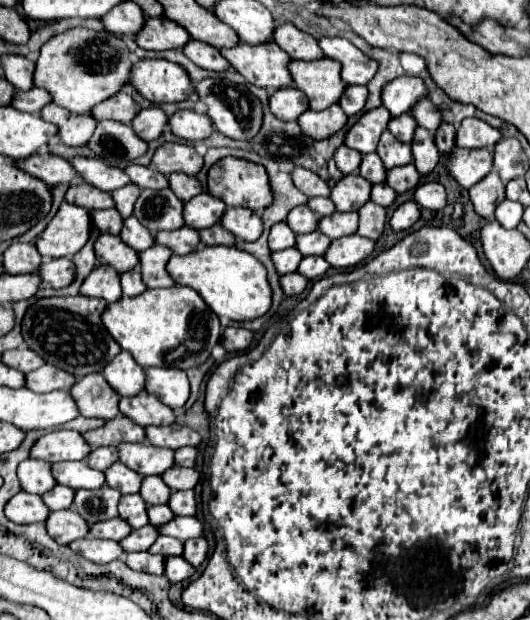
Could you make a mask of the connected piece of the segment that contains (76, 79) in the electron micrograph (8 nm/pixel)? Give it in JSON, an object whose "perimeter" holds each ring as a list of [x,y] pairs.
{"perimeter":[[[72,28],[52,36],[42,48],[36,62],[34,84],[52,94],[54,104],[76,112],[90,114],[90,110],[130,84],[130,50],[124,40],[112,32],[96,32],[90,28]]]}

